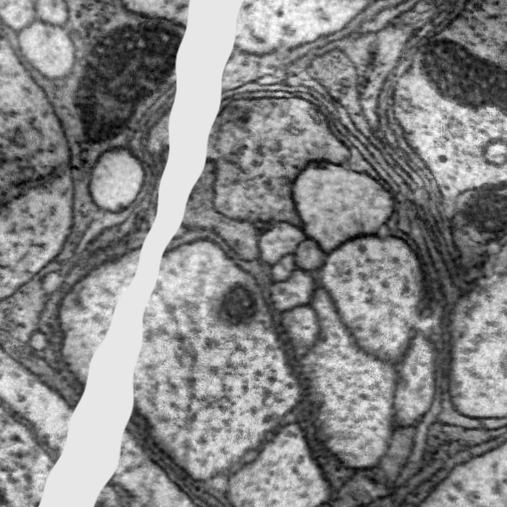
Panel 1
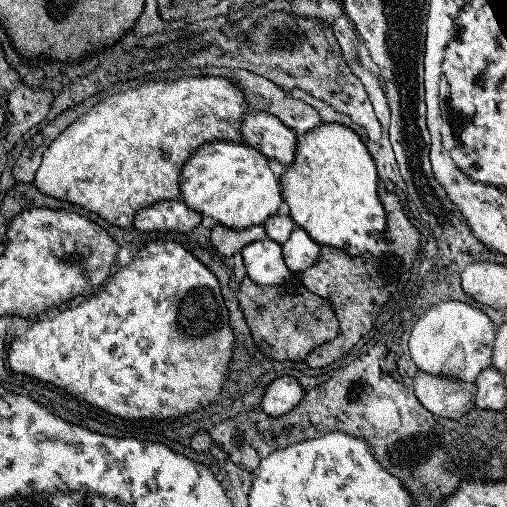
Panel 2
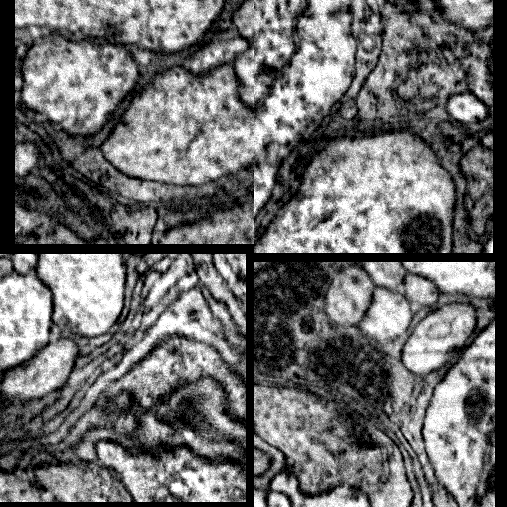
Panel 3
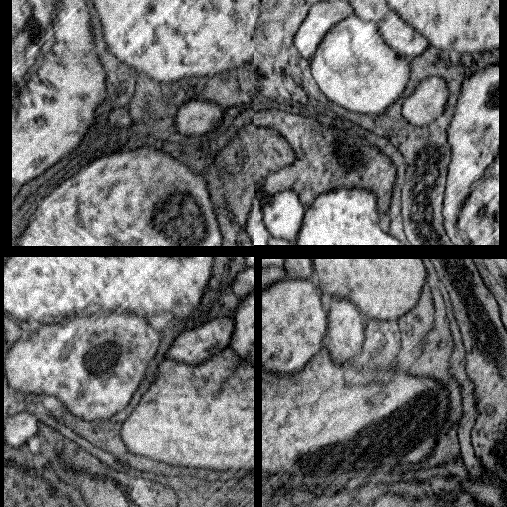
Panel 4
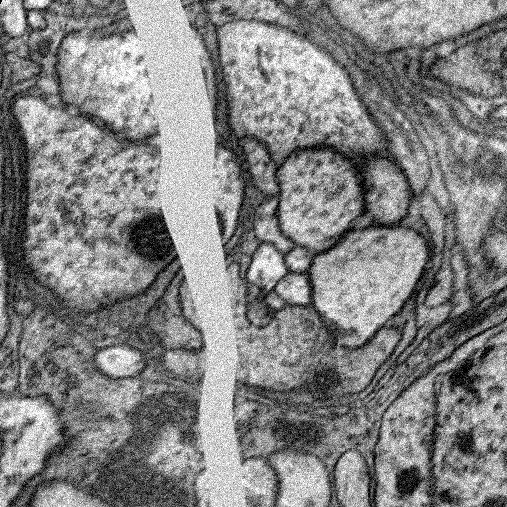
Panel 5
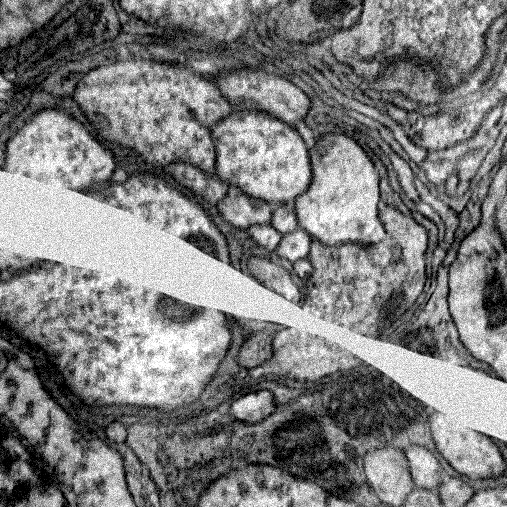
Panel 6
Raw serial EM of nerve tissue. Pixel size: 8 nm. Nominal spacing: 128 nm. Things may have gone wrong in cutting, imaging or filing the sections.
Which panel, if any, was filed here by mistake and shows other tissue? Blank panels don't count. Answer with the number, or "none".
none

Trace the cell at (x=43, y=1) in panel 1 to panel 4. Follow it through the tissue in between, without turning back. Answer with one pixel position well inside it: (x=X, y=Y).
(x=355, y=68)

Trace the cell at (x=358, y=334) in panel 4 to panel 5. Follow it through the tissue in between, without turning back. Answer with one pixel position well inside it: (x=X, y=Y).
(x=389, y=199)

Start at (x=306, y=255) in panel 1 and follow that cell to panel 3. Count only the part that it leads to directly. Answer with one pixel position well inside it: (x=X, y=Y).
(x=25, y=260)

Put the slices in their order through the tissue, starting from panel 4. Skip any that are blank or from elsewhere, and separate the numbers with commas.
4, 2, 5, 3, 6, 1

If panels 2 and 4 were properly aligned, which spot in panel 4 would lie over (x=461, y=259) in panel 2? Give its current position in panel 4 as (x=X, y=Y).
(x=418, y=129)

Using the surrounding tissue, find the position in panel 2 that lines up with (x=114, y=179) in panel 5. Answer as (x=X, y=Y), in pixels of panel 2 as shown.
(x=130, y=317)

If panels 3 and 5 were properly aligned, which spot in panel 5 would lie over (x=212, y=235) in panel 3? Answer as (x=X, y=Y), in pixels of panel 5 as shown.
(x=338, y=10)

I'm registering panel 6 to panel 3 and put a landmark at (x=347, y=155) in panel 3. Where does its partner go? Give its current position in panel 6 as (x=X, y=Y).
(x=110, y=386)

